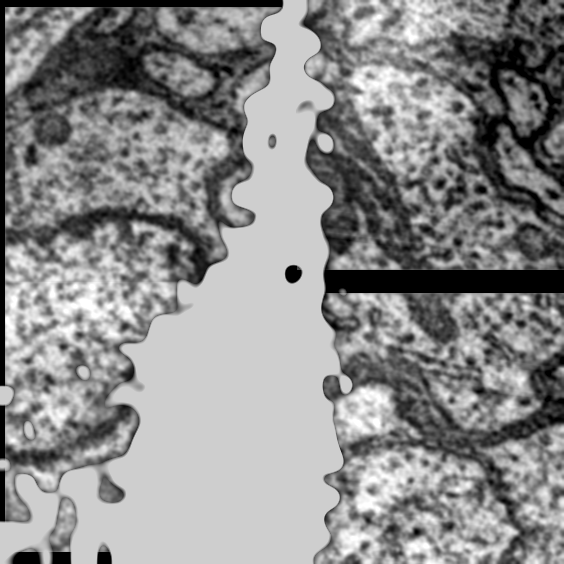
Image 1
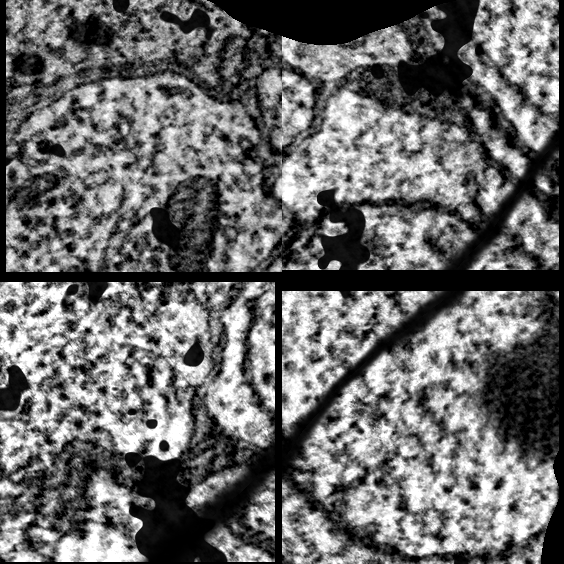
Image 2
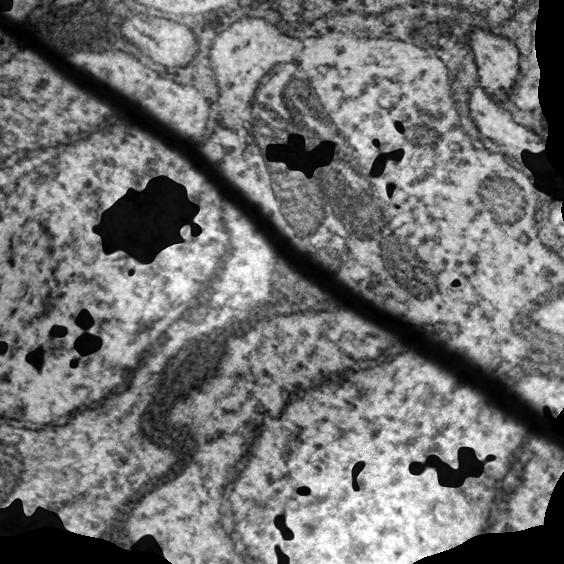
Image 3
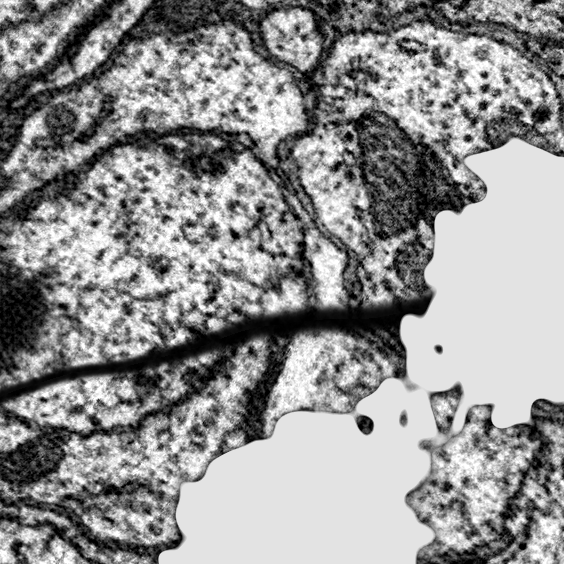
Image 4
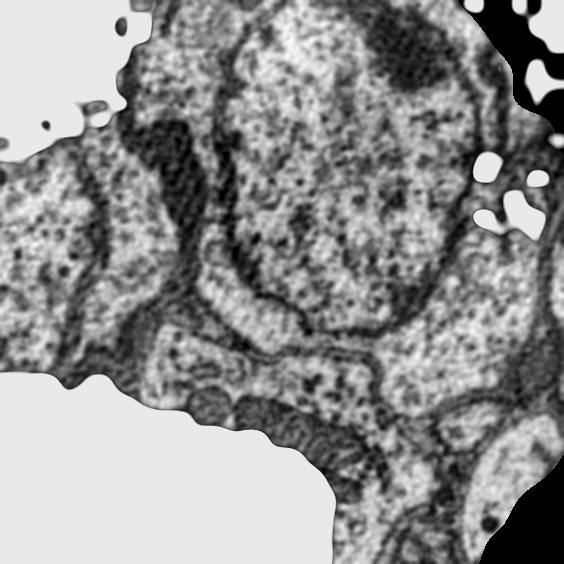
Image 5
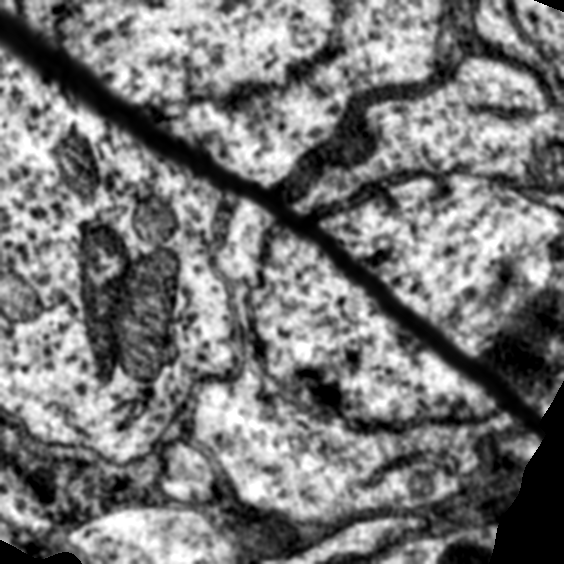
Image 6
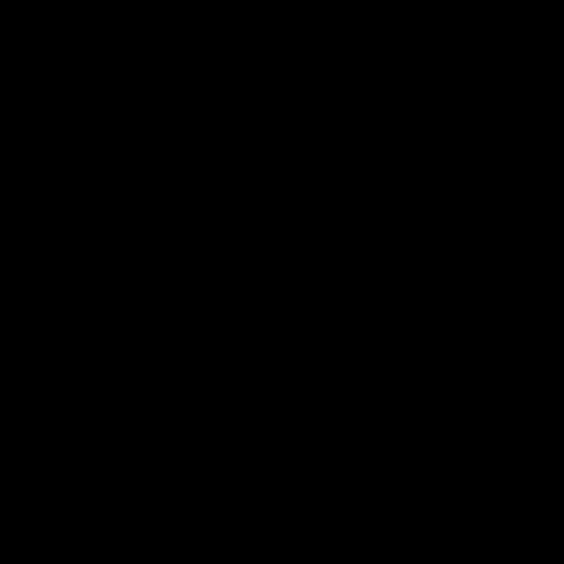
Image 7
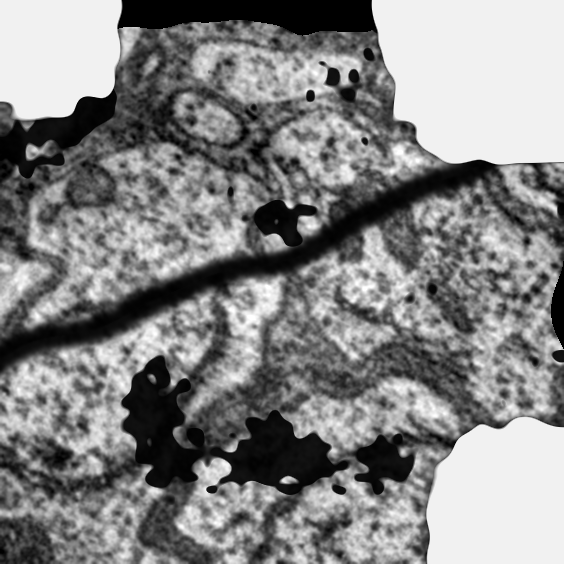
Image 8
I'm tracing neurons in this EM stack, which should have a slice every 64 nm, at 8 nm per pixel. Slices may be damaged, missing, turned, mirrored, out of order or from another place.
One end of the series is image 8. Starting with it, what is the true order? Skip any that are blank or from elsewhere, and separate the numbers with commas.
8, 1, 3, 5, 6, 4, 2

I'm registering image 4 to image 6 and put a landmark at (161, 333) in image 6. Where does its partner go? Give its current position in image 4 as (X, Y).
(361, 155)

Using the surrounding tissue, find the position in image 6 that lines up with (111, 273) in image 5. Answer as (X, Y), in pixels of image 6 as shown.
(222, 134)

